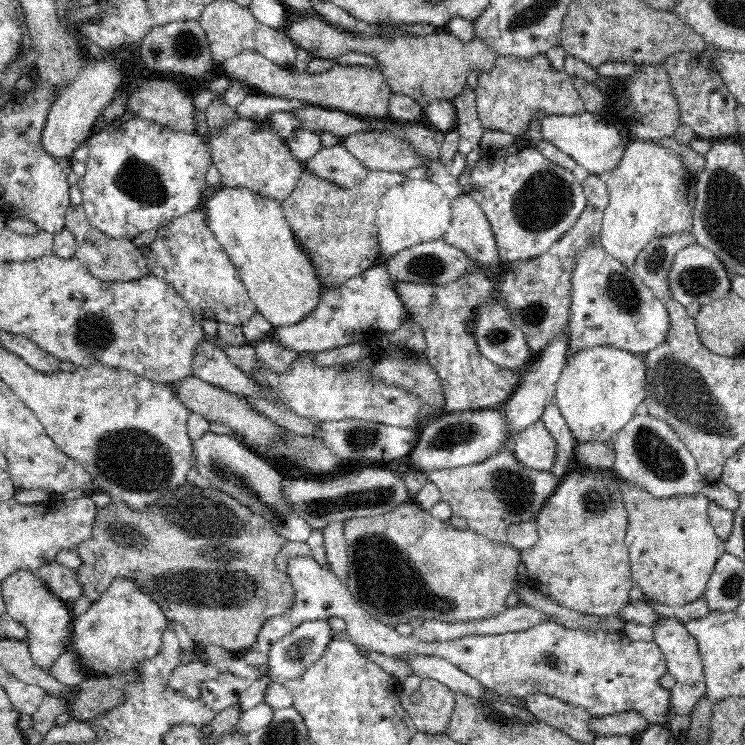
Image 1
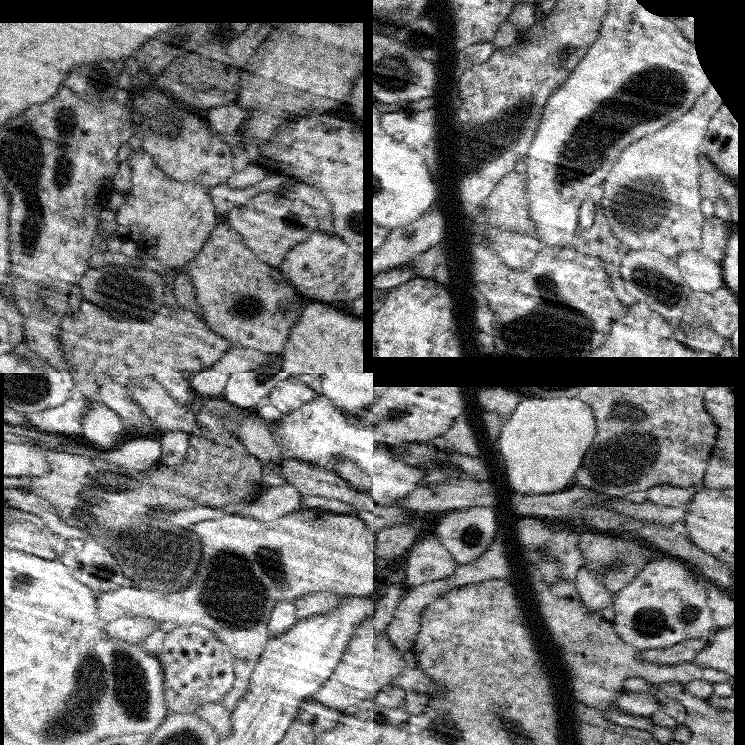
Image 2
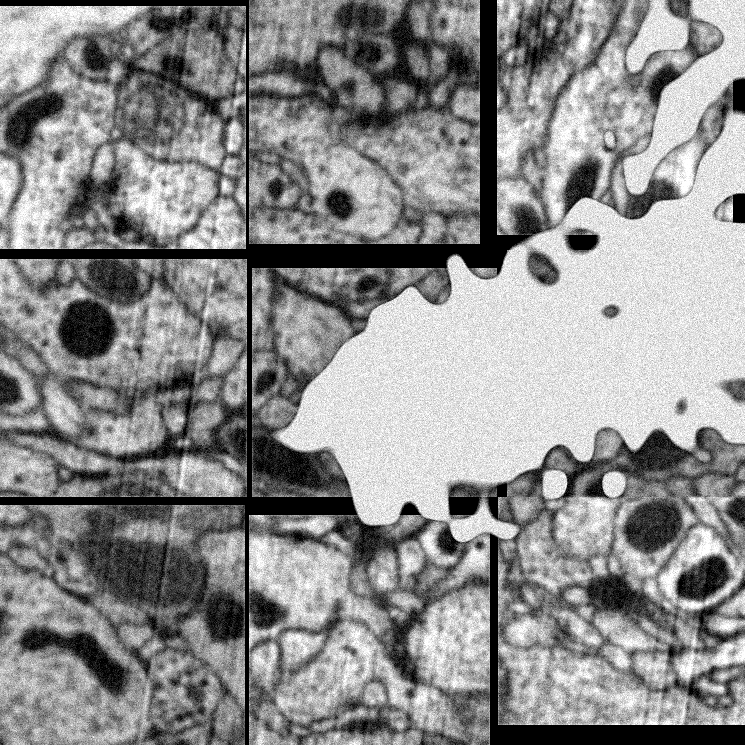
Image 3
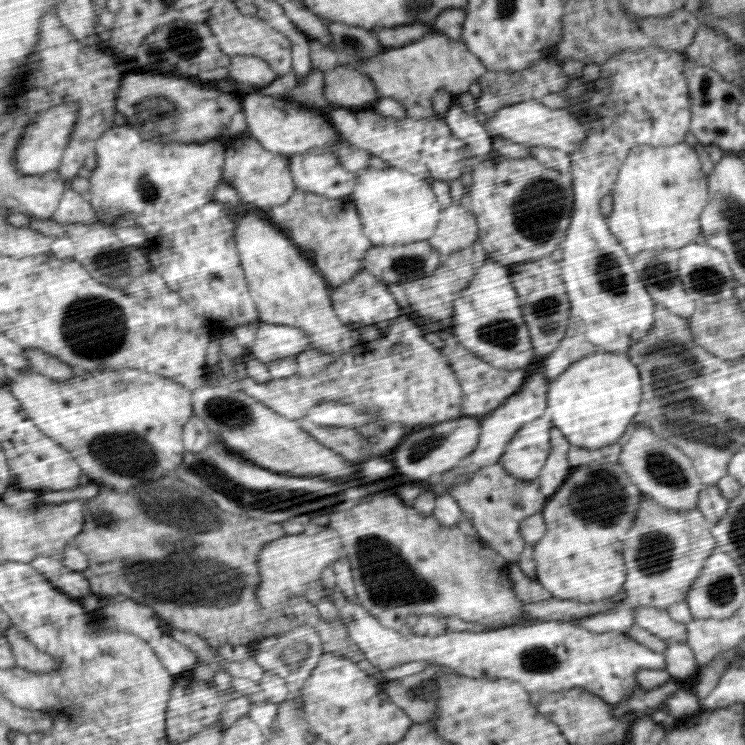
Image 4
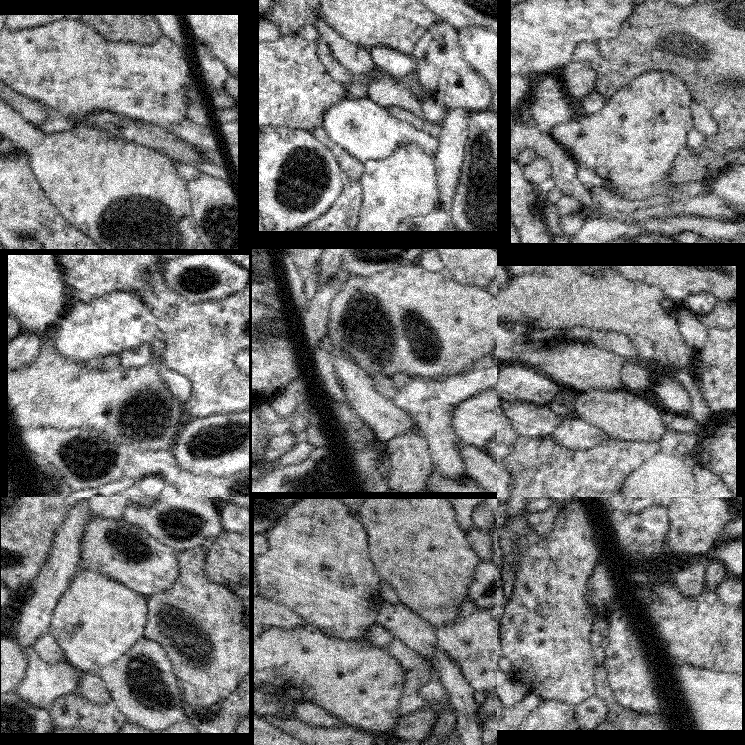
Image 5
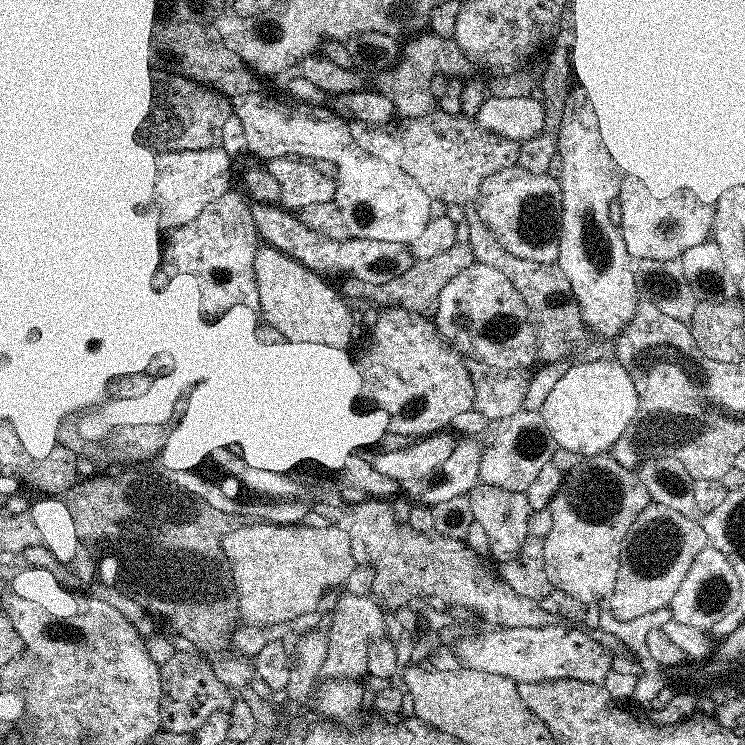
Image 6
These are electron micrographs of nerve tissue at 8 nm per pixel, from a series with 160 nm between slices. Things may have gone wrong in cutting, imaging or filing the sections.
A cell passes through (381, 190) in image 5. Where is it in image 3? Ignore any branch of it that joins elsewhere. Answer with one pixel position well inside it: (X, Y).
(660, 187)

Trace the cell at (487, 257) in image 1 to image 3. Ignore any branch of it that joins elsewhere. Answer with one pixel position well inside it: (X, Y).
(402, 278)

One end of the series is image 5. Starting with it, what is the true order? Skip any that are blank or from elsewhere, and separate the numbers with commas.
5, 1, 4, 6, 3, 2

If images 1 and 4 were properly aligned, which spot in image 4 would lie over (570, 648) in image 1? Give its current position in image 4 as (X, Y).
(570, 648)

